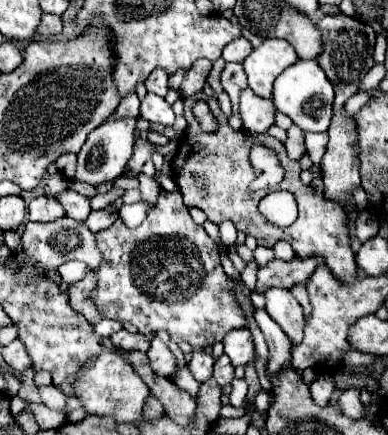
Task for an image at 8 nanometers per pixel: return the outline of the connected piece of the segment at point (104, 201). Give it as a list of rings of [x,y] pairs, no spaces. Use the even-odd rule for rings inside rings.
[[[111,189],[106,193],[99,193],[91,198],[92,210],[100,210],[106,206],[111,205],[116,199],[123,196],[123,189]]]

